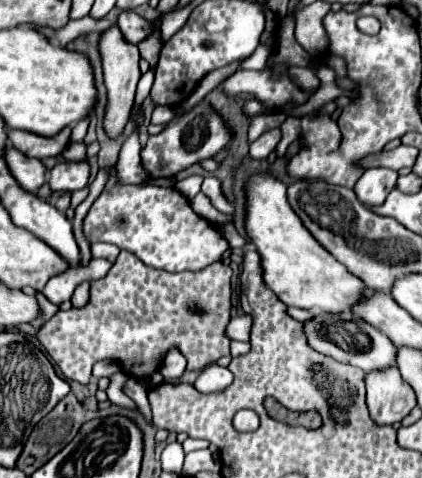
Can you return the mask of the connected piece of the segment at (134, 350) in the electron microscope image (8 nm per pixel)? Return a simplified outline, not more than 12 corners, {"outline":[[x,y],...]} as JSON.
{"outline":[[120,251],[38,339],[82,385],[230,355],[232,269],[166,273]]}

